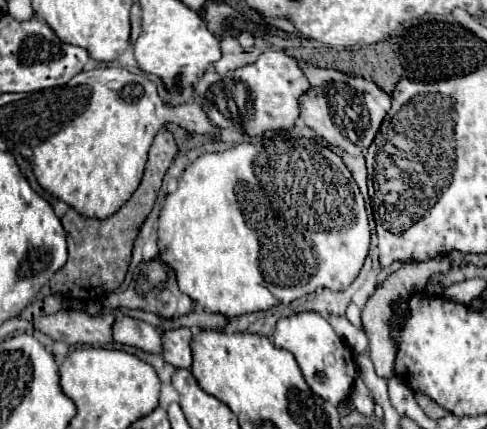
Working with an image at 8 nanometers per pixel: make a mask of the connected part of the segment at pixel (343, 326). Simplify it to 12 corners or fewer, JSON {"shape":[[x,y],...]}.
{"shape":[[330,313],[328,321],[355,355],[368,347],[364,331],[346,317]]}

